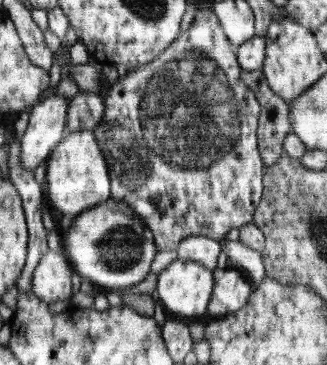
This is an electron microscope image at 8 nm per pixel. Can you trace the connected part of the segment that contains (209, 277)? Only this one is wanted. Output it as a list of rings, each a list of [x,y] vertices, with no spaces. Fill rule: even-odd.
[[[179,258],[165,267],[158,276],[158,297],[164,307],[178,317],[198,317],[207,313],[214,286],[213,271],[196,263]]]

